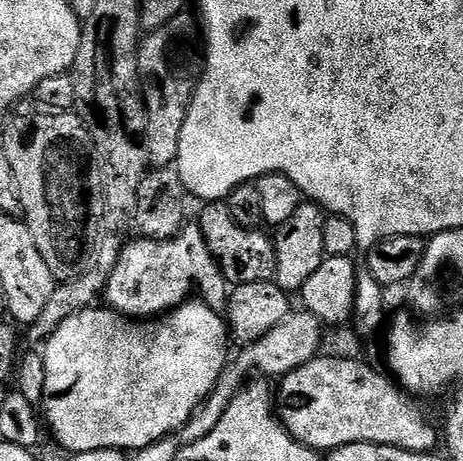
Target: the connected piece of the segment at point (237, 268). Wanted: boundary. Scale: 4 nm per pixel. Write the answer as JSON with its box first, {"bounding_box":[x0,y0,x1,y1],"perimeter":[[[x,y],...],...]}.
{"bounding_box":[197,203,277,286],"perimeter":[[[207,203],[202,208],[197,224],[226,281],[232,286],[237,286],[241,283],[261,283],[272,280],[277,267],[274,240],[268,234],[266,237],[263,229],[241,227],[241,223],[233,219],[225,203]]]}

